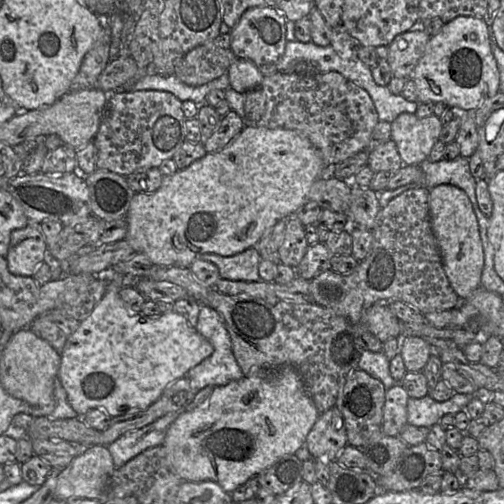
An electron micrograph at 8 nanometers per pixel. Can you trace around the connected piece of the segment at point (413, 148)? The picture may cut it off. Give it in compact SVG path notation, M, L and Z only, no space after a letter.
M401 113L391 123L391 139L396 143L404 165L420 165L428 159L434 144L439 140L442 127L440 117L434 114L419 118L416 114Z

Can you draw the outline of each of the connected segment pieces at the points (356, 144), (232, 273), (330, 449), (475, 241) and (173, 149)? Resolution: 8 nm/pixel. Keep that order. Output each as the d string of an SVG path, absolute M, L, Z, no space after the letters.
M275 72L264 76L260 88L265 94L266 110L255 127L300 132L320 152L326 166L335 166L362 151L380 121L368 92L339 72Z
M255 246L231 256L203 253L198 259L210 261L219 269L220 277L229 280L260 281L261 256Z
M332 407L320 414L309 432L305 445L312 459L333 462L348 445L345 423L340 410Z
M441 184L430 189L429 209L431 228L440 251L444 271L456 294L466 300L481 285L484 266L484 250L472 203L462 189Z
M116 90L108 97L107 104L102 113L98 132L93 139L97 149L96 168L108 170L126 177L134 172L144 171L152 167L159 167L163 161L171 159L179 150L181 145L186 141L186 120L187 118L182 109L182 101L170 92L157 90Z

